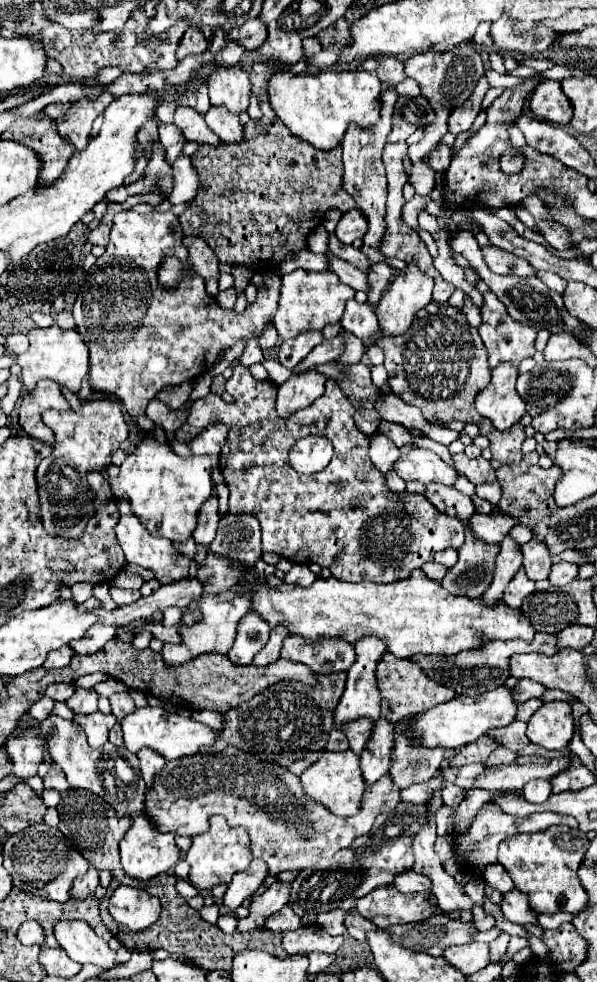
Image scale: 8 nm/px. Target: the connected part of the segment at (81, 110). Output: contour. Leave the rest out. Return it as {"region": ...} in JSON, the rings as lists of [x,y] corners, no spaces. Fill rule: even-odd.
{"region":[[[102,91],[98,97],[90,99],[84,97],[68,109],[68,113],[58,119],[58,133],[62,135],[64,141],[74,145],[76,151],[82,151],[88,145],[88,135],[92,129],[94,119],[104,113],[104,109],[114,101],[110,91]]]}

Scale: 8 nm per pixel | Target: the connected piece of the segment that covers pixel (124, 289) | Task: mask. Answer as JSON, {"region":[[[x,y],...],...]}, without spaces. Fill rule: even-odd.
{"region":[[[122,211],[114,217],[114,225],[110,231],[110,243],[106,253],[96,259],[90,267],[88,275],[82,281],[82,297],[76,297],[72,307],[76,319],[76,331],[88,345],[90,351],[90,387],[94,391],[102,391],[124,403],[128,415],[138,419],[144,415],[146,405],[154,399],[154,395],[166,385],[180,385],[184,381],[196,379],[204,373],[210,373],[218,359],[226,349],[234,347],[236,341],[260,339],[264,329],[272,325],[274,311],[280,295],[280,275],[278,273],[262,273],[262,287],[256,293],[256,301],[246,307],[244,313],[236,313],[234,309],[224,309],[220,303],[206,293],[204,279],[198,273],[188,273],[184,269],[182,281],[176,287],[166,289],[158,283],[158,269],[164,259],[178,257],[180,261],[188,259],[188,251],[182,247],[182,227],[178,217],[168,213],[152,211],[148,215],[140,215],[134,211]]]}

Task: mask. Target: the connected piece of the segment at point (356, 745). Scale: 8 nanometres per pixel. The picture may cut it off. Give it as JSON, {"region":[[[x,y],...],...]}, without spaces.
{"region":[[[356,719],[356,721],[342,725],[342,731],[350,743],[350,751],[360,755],[372,735],[372,729],[374,729],[374,721],[370,721],[370,719]]]}

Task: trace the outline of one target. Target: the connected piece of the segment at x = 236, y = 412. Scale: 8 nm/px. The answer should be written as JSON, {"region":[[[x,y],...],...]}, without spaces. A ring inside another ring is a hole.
{"region":[[[238,365],[238,367],[234,369],[234,375],[226,381],[226,391],[236,399],[234,403],[224,403],[218,393],[208,393],[206,397],[194,401],[192,407],[190,407],[190,415],[188,415],[186,423],[176,431],[176,439],[178,439],[180,443],[190,443],[196,435],[200,435],[200,423],[224,423],[224,425],[228,427],[228,437],[226,437],[224,449],[222,449],[222,453],[220,453],[220,469],[222,469],[224,479],[226,479],[226,485],[228,485],[228,489],[230,489],[228,513],[232,513],[232,515],[250,513],[250,515],[254,515],[254,517],[260,521],[260,527],[262,527],[262,551],[278,553],[280,557],[289,559],[294,563],[316,563],[322,565],[322,567],[328,567],[328,569],[332,571],[332,575],[334,575],[336,579],[342,579],[342,581],[358,583],[358,581],[364,581],[364,579],[366,579],[366,581],[372,581],[372,583],[394,583],[394,581],[406,579],[414,569],[422,567],[422,563],[432,561],[432,557],[434,557],[436,551],[442,551],[442,549],[448,549],[448,547],[452,547],[452,549],[460,549],[460,547],[462,547],[462,543],[464,543],[464,525],[462,525],[462,521],[440,513],[438,509],[434,509],[434,505],[432,505],[426,497],[408,495],[408,493],[404,493],[404,495],[394,495],[394,493],[388,491],[384,475],[382,475],[380,471],[374,471],[374,465],[372,465],[370,459],[368,459],[368,437],[362,435],[362,433],[356,429],[356,425],[354,425],[354,417],[352,417],[352,415],[354,415],[356,409],[354,409],[354,405],[348,401],[348,397],[344,395],[344,391],[342,391],[340,385],[336,383],[336,379],[328,379],[328,381],[326,381],[326,391],[324,391],[324,395],[318,397],[310,407],[298,411],[298,413],[296,413],[294,417],[290,417],[288,421],[284,421],[284,419],[280,419],[278,415],[274,415],[274,403],[276,403],[276,399],[274,399],[274,383],[270,383],[270,381],[256,381],[256,379],[250,375],[248,367],[244,367],[244,365]],[[308,435],[322,435],[322,437],[330,439],[330,441],[334,443],[334,459],[332,459],[330,465],[328,465],[324,471],[320,471],[320,473],[314,473],[314,475],[298,475],[298,473],[286,463],[286,455],[290,453],[290,447],[294,447],[294,443],[296,443],[300,437],[308,437]]]}

